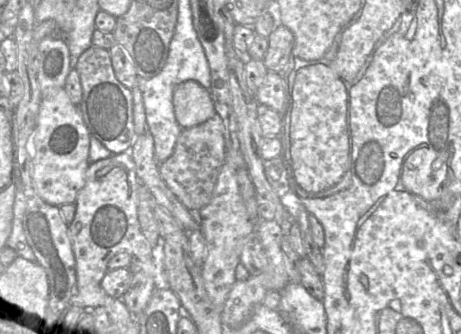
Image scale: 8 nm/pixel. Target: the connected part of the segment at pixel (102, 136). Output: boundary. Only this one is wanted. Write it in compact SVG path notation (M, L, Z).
M91 46L80 55L74 68L80 75L83 91L78 108L90 136L101 142L112 154L129 152L136 139L132 90L116 78L109 50Z

